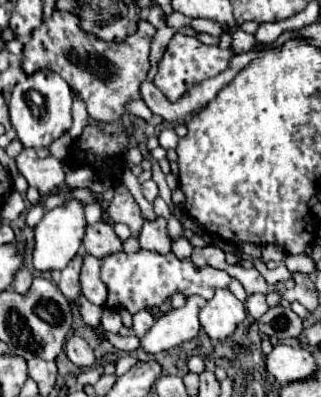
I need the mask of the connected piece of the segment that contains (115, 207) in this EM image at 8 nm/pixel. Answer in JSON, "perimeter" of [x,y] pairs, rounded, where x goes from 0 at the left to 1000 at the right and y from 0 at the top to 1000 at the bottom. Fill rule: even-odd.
{"perimeter":[[[383,461],[352,466],[358,476],[358,496],[333,521],[333,562],[358,567],[358,562],[383,562],[408,577],[408,592],[427,602],[445,572],[445,547],[433,531],[427,506],[414,501],[414,491],[402,486],[402,476]]]}

